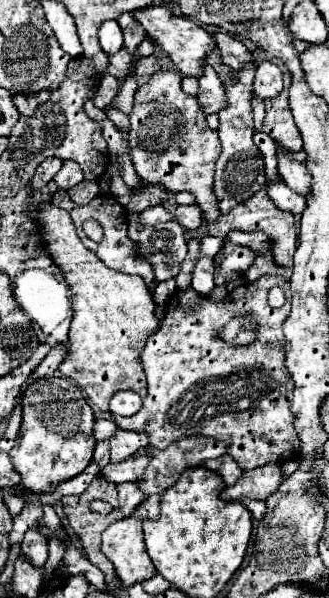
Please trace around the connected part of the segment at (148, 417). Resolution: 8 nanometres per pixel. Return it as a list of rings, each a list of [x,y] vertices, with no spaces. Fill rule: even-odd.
[[[264,275],[254,283],[236,287],[236,297],[234,299],[230,297],[222,303],[212,303],[210,297],[202,297],[194,289],[178,291],[166,305],[166,319],[162,327],[152,337],[148,337],[142,349],[142,365],[148,377],[148,393],[144,397],[142,409],[134,417],[112,415],[112,421],[120,429],[146,433],[148,445],[156,449],[166,449],[170,443],[192,435],[214,433],[214,437],[220,437],[218,429],[222,425],[222,433],[228,433],[228,447],[234,451],[234,457],[242,469],[258,469],[266,463],[284,463],[298,457],[300,439],[294,429],[294,417],[290,413],[292,381],[284,367],[284,333],[282,333],[282,323],[290,313],[291,297],[290,282],[284,277],[272,277],[272,275]],[[274,285],[278,285],[285,292],[286,302],[282,309],[272,309],[266,303],[266,295]],[[246,311],[250,311],[260,325],[256,331],[256,343],[250,347],[228,347],[216,337],[216,333],[232,317]]]

